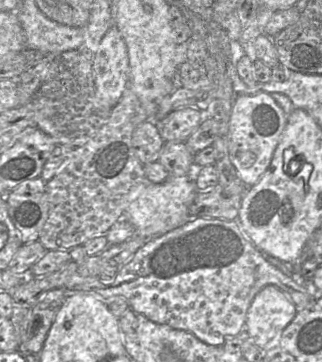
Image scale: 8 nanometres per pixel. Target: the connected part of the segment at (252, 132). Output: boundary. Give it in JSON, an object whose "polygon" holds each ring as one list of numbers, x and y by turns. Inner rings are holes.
{"polygon":[[259,92,235,96,227,134,228,152,229,159,245,186,255,185,268,169,286,127,287,117,288,115,269,93]]}

